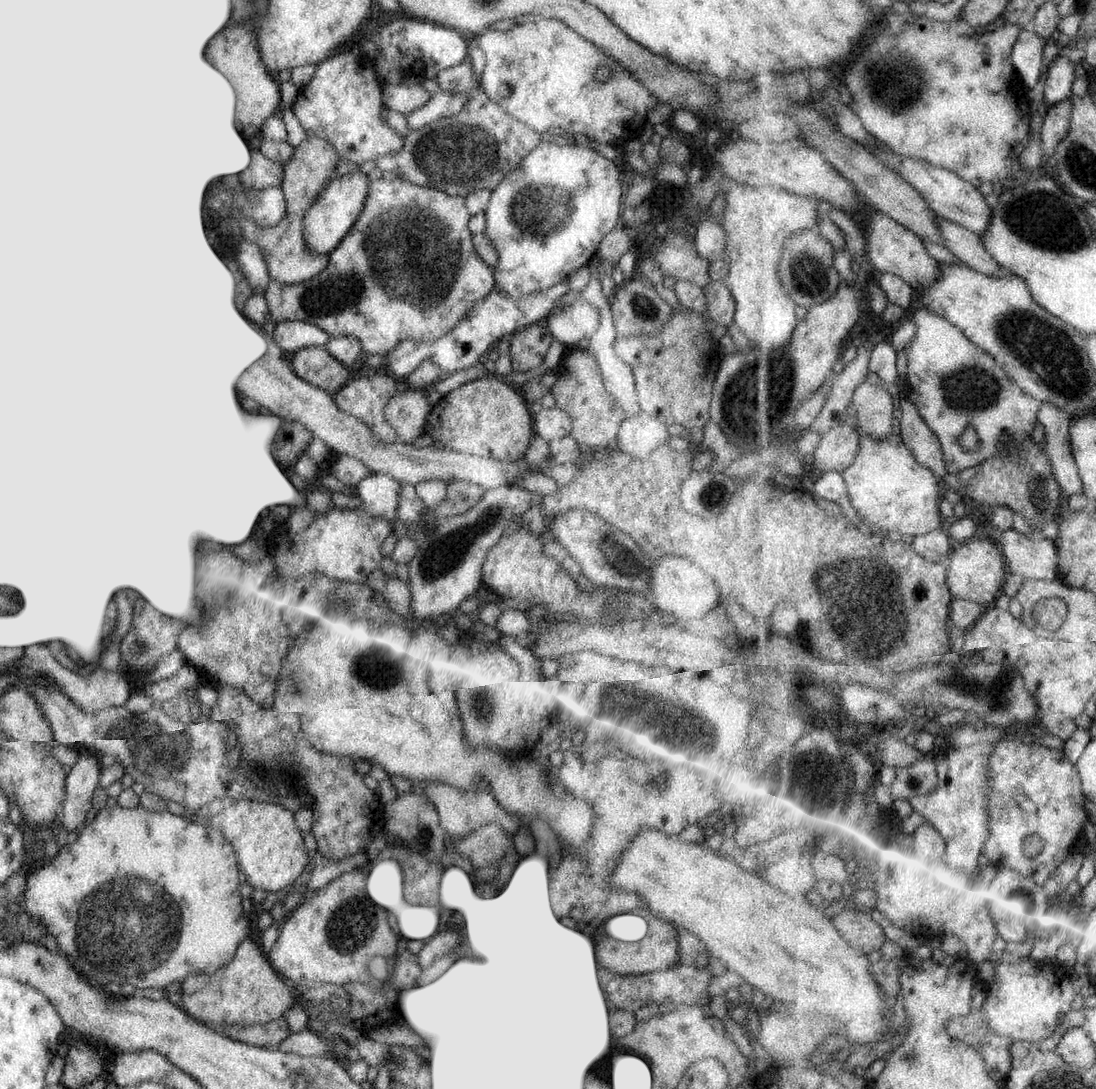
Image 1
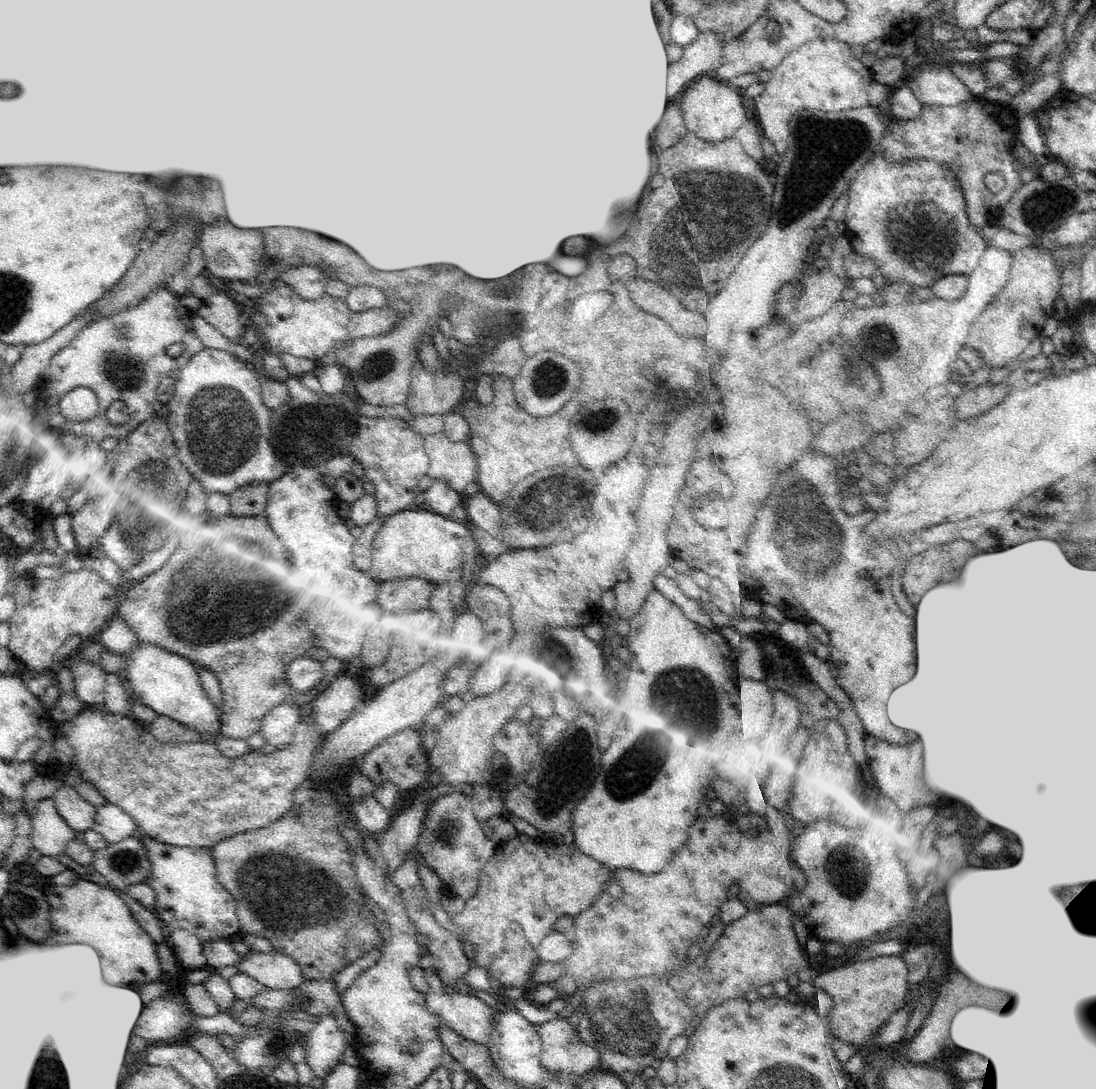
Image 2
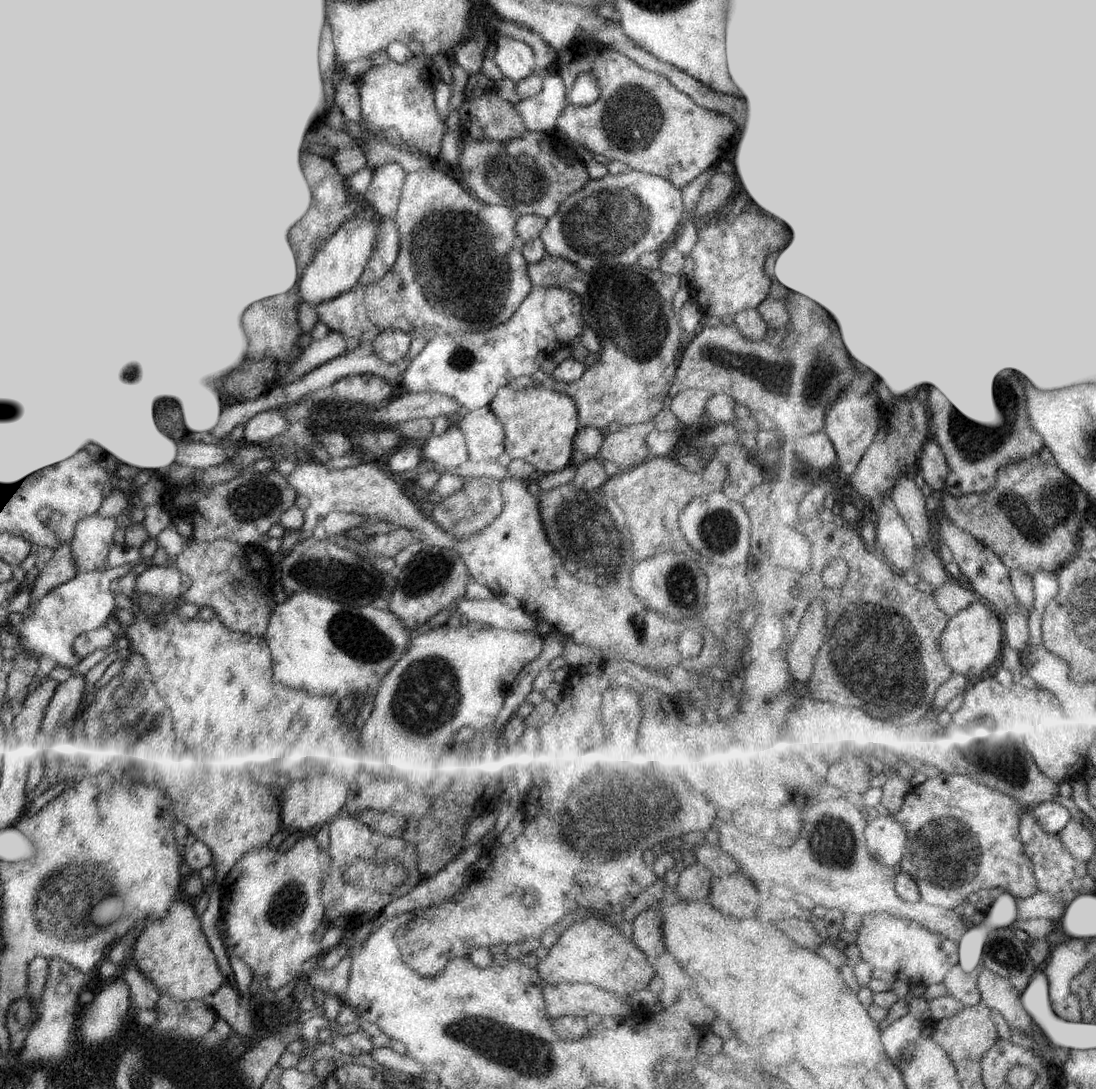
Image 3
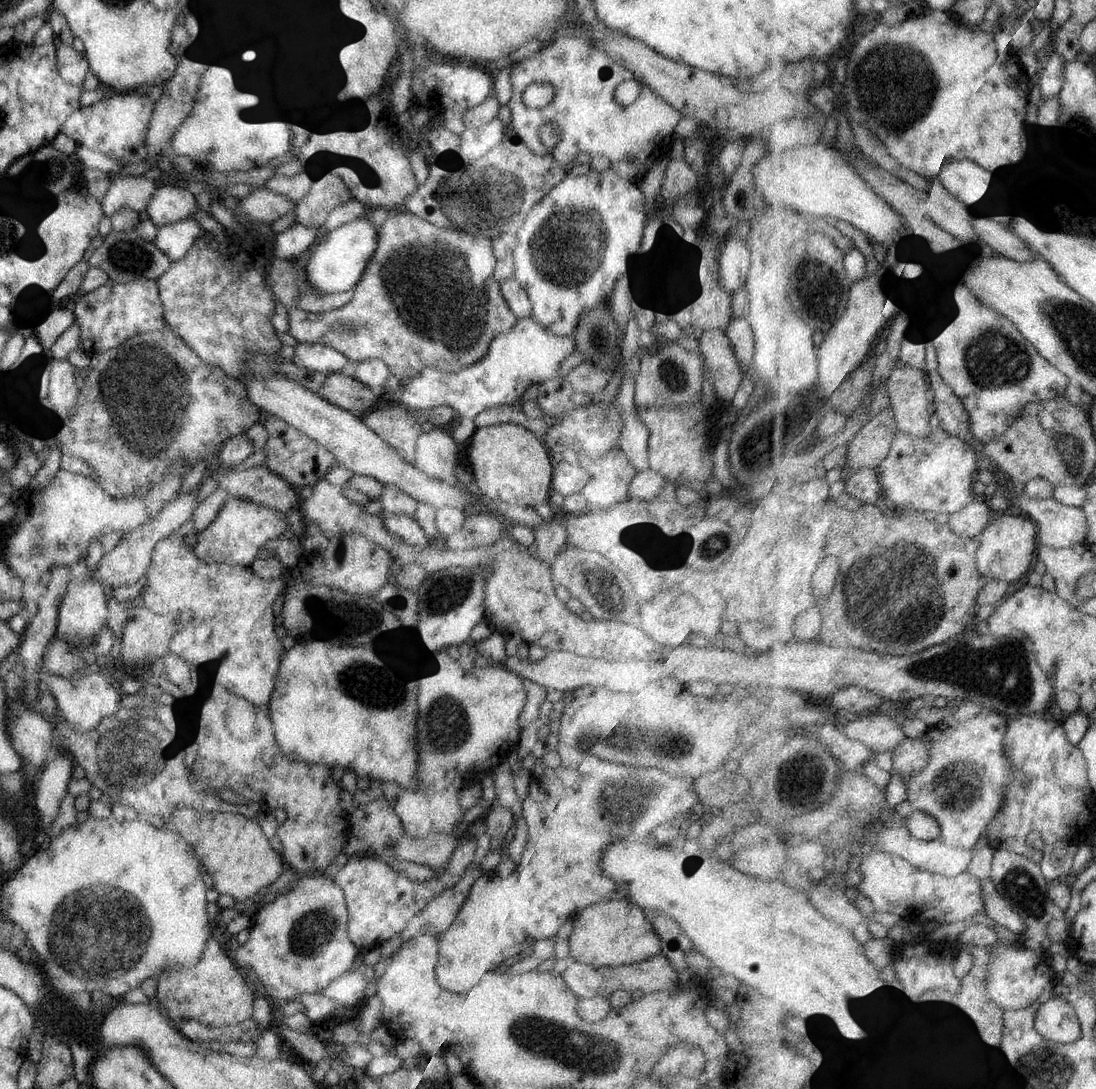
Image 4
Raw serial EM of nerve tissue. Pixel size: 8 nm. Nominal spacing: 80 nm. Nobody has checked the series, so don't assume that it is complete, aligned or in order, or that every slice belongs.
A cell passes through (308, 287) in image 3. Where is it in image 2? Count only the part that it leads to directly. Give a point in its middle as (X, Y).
(163, 682)

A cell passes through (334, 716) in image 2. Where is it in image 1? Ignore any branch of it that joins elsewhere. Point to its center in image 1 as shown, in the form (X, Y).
(314, 365)

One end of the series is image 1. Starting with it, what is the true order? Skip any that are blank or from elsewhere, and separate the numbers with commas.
1, 4, 2, 3

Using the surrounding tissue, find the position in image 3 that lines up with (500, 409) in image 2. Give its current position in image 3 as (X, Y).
(689, 481)

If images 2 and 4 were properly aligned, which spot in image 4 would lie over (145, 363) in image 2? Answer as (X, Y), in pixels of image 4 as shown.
(605, 132)

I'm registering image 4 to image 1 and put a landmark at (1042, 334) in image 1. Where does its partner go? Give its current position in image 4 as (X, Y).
(1065, 309)

